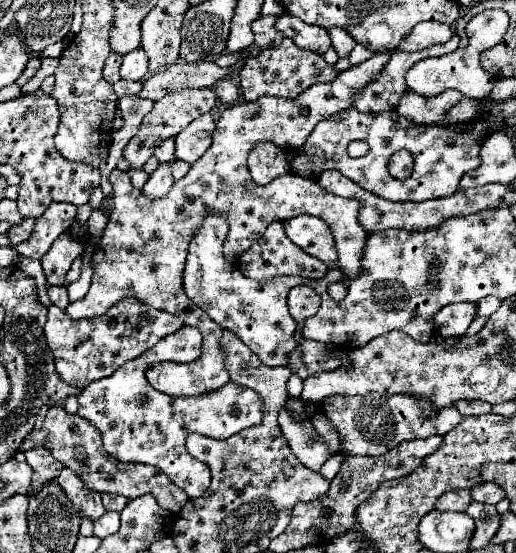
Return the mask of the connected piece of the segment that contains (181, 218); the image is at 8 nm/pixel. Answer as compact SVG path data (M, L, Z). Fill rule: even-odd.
M388 52L374 54L370 60L342 72L334 82L314 84L294 100L260 98L258 102L244 102L226 108L216 122L210 148L192 164L184 178L174 182L172 190L162 198L152 200L142 196L142 192L130 184L126 172L112 170L110 182L114 186L114 210L92 256L92 284L82 300L72 302L66 308L66 314L72 320L94 318L106 314L116 302L130 296L152 308L176 314L184 324L196 326L202 332L202 354L190 363L160 362L152 366L152 370L148 370L148 382L168 396L200 396L226 386L230 378L224 370L222 352L218 348L222 328L212 322L202 308L190 302L182 290L188 242L192 240L204 214L210 210L220 210L230 222L230 230L224 240L224 256L230 262L238 262L238 258L264 234L272 220L312 214L330 226L338 250L338 266L344 276L356 278L362 270L362 254L368 242L368 234L358 220L360 200L328 194L314 178L280 176L268 186L258 186L248 174L246 158L252 146L262 140L274 142L282 148L300 148L320 120L352 106L354 92L378 76L382 66L388 62L388 56Z

